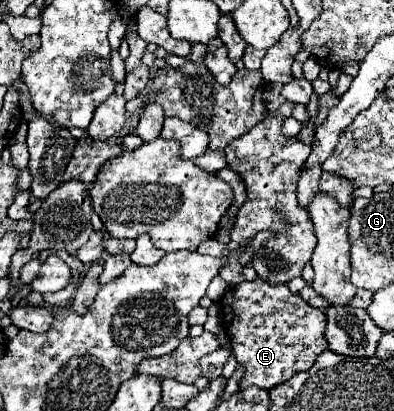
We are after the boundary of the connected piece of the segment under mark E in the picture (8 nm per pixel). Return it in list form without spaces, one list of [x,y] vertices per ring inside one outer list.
[[[257,278],[253,282],[241,282],[225,292],[219,302],[223,316],[223,330],[227,330],[233,354],[245,368],[239,388],[249,386],[271,390],[277,384],[287,382],[297,372],[309,370],[317,356],[327,348],[323,336],[325,310],[307,306],[299,294],[293,294],[285,284],[271,286]]]

